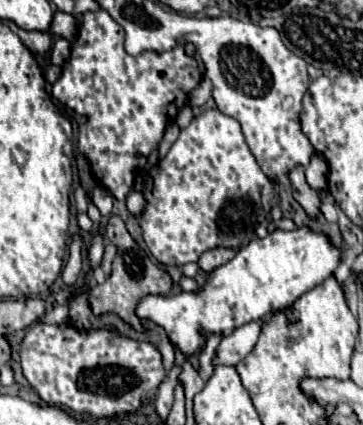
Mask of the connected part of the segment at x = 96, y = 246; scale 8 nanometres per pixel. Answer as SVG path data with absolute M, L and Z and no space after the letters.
M97 235L97 237L91 239L91 249L89 249L89 263L91 263L91 267L97 267L101 257L103 257L103 239L101 239L101 235Z

